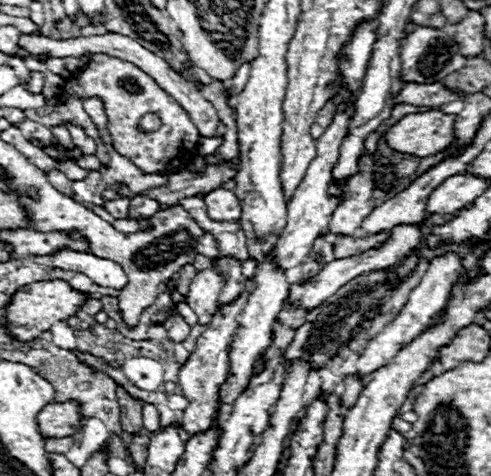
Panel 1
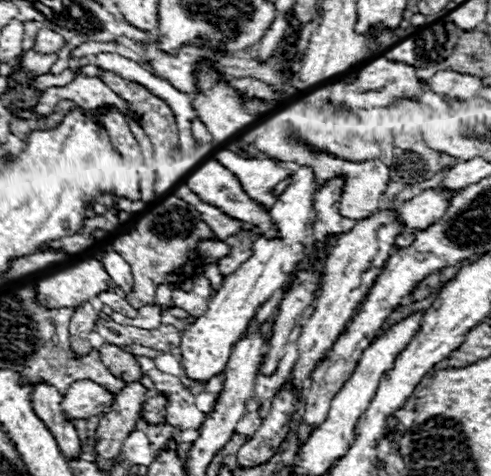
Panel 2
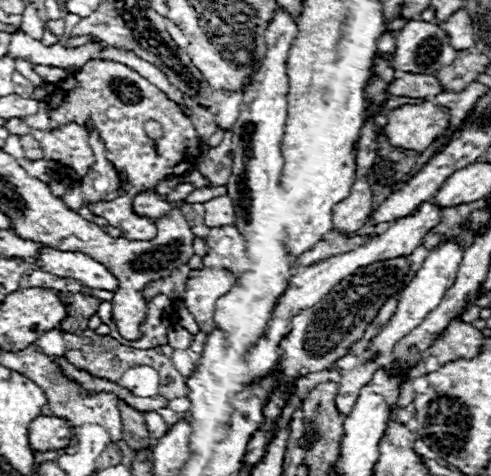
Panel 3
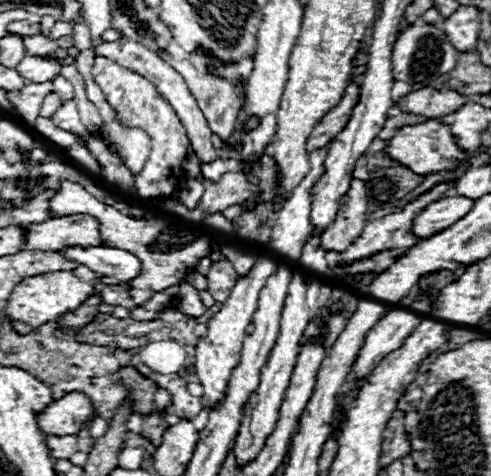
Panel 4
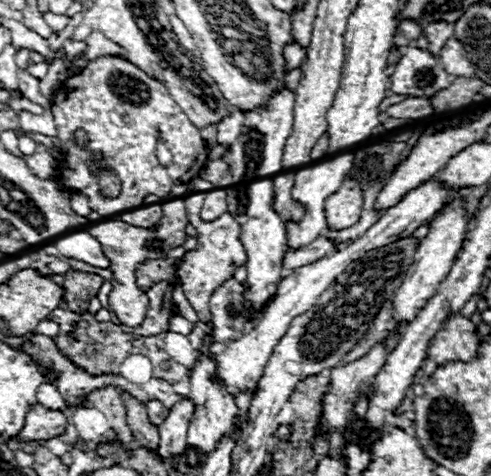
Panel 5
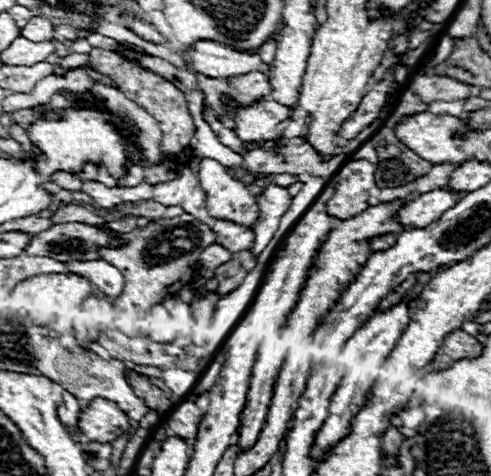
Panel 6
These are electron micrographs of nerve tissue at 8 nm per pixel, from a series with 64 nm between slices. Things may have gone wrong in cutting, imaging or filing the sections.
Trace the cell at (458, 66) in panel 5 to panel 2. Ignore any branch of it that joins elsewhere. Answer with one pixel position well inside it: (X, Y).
(471, 11)

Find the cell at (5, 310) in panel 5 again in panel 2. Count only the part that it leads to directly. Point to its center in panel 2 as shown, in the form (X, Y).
(66, 284)

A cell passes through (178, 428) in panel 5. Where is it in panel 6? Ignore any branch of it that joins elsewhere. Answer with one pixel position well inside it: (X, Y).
(172, 465)

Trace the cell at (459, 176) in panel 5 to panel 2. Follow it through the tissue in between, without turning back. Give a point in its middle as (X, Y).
(418, 214)

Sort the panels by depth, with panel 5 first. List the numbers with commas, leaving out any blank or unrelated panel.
5, 3, 1, 4, 6, 2

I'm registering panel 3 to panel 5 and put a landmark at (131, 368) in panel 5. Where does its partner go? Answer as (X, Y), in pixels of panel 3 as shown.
(131, 384)

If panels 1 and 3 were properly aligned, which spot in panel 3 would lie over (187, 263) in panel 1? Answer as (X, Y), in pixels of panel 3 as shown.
(184, 267)

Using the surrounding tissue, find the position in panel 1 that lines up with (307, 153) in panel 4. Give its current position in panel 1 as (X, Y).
(318, 139)

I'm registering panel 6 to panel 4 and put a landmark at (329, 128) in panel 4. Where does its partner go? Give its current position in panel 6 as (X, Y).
(350, 121)

